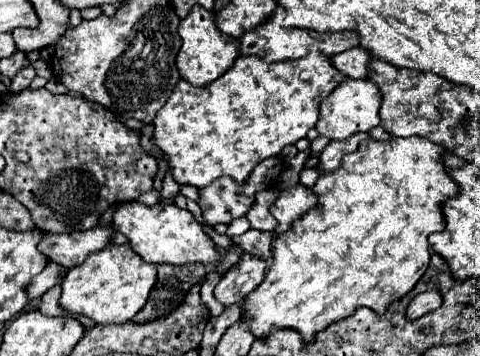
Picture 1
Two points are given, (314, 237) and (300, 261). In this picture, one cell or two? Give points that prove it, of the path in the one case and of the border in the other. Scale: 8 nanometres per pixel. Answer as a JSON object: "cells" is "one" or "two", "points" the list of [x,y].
{"cells":"one","points":[[307,249]]}

